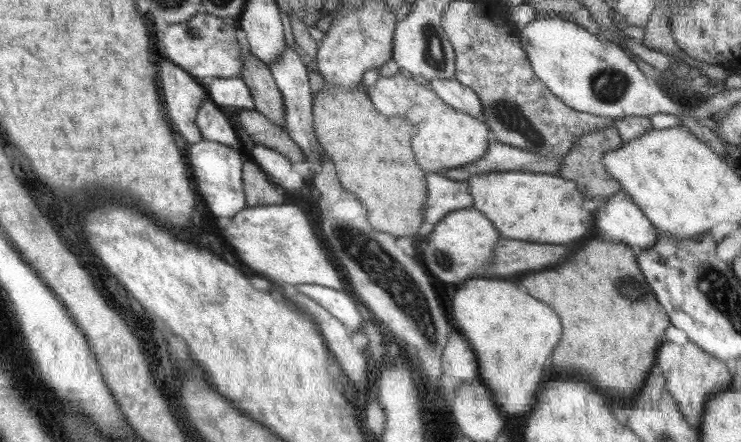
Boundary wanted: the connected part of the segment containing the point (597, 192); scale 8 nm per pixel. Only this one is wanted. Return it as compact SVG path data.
M614 126L604 127L588 134L584 133L581 137L577 138L573 148L561 158L558 176L577 182L578 186L588 190L590 198L604 198L606 200L614 193L622 190L621 183L614 179L605 169L605 152L617 149L622 143L621 135Z

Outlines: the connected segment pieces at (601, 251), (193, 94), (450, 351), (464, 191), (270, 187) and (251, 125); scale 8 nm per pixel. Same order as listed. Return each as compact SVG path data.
M594 236L581 240L561 264L566 266L554 266L542 274L532 272L522 278L526 290L530 290L534 298L550 302L550 306L554 306L554 312L562 320L564 334L554 348L554 370L576 374L578 379L586 378L586 382L592 382L591 385L597 386L608 398L631 399L645 384L644 380L638 380L644 378L642 372L648 372L654 366L654 356L657 356L656 350L660 344L656 340L662 338L664 330L670 326L668 314L654 296L641 267L638 266L637 251L622 241L606 241L601 236Z
M162 60L160 66L161 89L170 122L173 122L178 134L181 134L186 142L202 142L203 136L196 124L196 117L202 103L208 98L205 86L200 86L197 79L168 60Z
M450 332L449 336L442 353L443 374L456 378L458 384L476 382L479 372L478 361L470 343L456 332Z
M428 174L428 194L423 206L422 236L428 236L434 225L453 210L473 207L467 181L452 181L440 174Z
M250 158L245 162L244 191L246 202L250 206L279 205L284 198L278 194L274 184L267 174Z
M255 108L242 109L238 114L238 122L253 138L256 145L267 146L292 162L305 160L304 151L297 142L294 142L289 133Z

